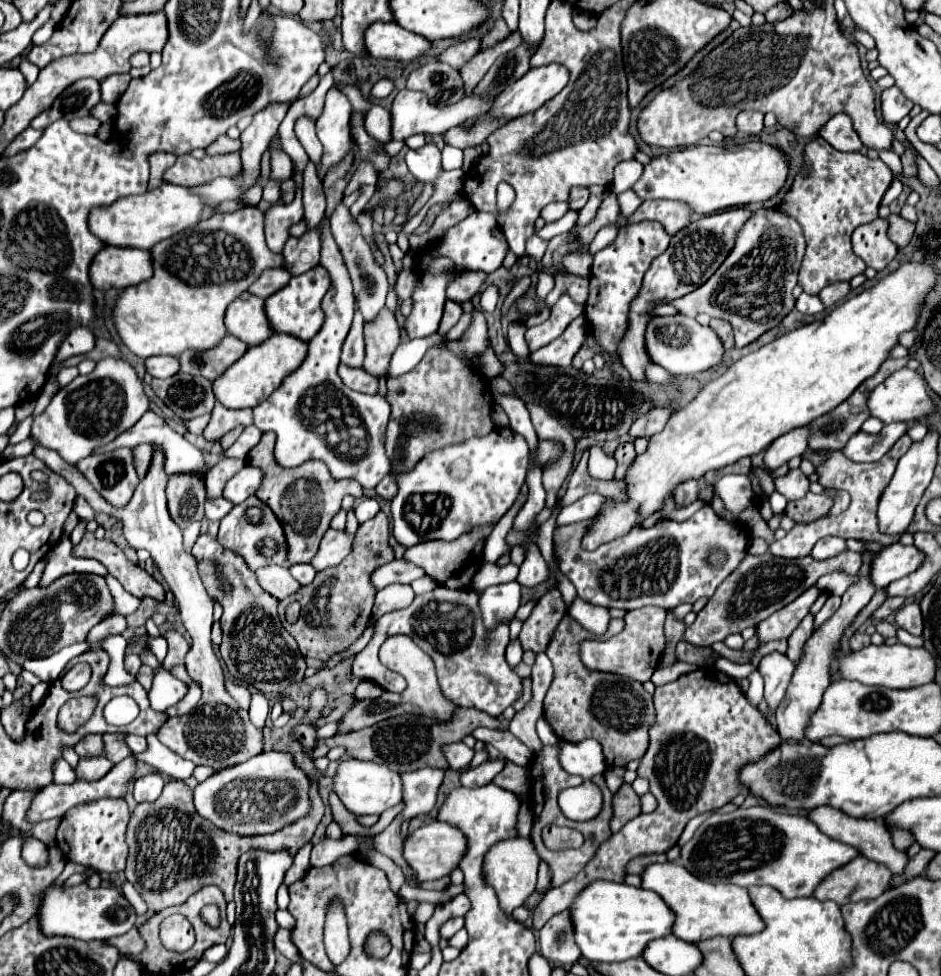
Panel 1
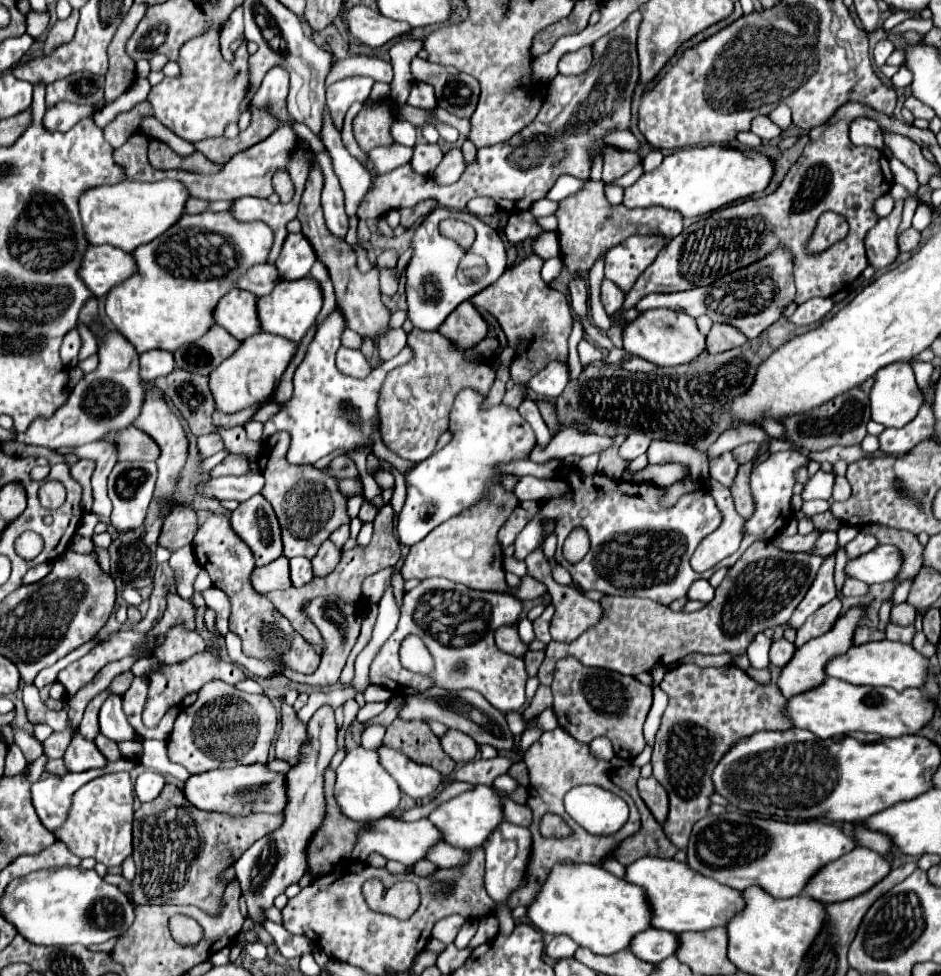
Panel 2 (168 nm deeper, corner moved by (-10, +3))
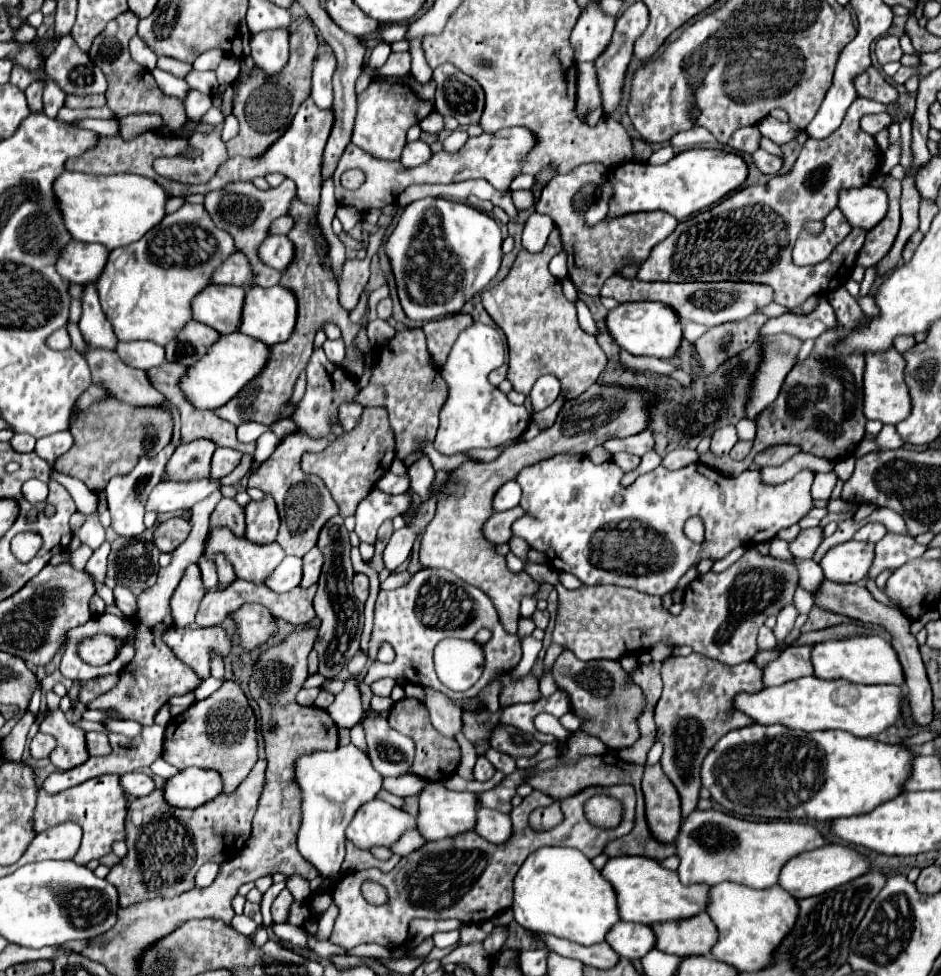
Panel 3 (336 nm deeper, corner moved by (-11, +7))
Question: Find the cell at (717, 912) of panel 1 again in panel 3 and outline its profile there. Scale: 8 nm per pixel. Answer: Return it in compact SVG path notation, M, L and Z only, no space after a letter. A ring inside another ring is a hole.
M615 857L615 859L607 861L607 865L603 867L601 873L603 873L603 877L607 881L611 881L611 885L617 891L617 897L619 897L619 915L621 915L623 921L645 923L645 925L663 923L663 921L683 921L683 919L699 915L709 905L709 891L711 891L709 885L705 885L705 883L683 885L679 881L677 871L665 869L659 861L651 861L649 857Z

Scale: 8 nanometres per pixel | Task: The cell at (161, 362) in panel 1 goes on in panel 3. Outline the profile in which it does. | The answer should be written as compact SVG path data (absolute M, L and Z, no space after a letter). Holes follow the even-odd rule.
M133 341L133 343L119 343L117 355L131 367L137 369L151 369L165 363L165 347L155 345L151 341Z

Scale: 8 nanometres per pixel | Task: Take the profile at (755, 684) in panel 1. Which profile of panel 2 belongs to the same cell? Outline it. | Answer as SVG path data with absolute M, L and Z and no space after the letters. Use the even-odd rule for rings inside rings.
M764 633L756 635L756 639L748 647L748 659L750 659L752 667L764 669L769 666L770 645L772 645L772 639L768 639Z

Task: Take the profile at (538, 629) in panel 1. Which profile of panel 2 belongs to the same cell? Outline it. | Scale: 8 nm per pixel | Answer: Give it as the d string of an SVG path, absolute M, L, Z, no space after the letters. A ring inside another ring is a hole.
M548 605L544 609L544 613L534 621L534 633L536 633L536 639L540 639L542 643L550 643L552 637L550 637L550 621L552 621L552 615L554 615L554 607Z

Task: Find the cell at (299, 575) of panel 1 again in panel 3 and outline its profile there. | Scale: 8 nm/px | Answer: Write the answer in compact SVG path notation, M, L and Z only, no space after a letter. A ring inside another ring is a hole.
M285 557L279 569L275 569L275 573L267 579L265 585L269 589L275 589L277 593L285 593L297 587L301 583L301 577L303 577L303 561L299 557Z

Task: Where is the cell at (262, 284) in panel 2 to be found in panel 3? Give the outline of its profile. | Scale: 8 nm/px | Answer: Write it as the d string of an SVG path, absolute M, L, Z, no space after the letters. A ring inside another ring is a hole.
M235 253L231 261L225 261L219 267L219 273L215 273L213 281L223 283L223 285L237 285L237 287L251 289L255 285L255 275L247 257L243 253Z

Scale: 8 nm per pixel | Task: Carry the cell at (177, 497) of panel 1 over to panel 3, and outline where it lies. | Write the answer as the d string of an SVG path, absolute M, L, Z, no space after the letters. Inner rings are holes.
M175 517L175 519L167 519L163 521L155 533L153 533L153 543L161 549L161 551L167 551L171 553L179 543L183 543L187 539L191 531L191 523L187 519L181 519L181 517Z

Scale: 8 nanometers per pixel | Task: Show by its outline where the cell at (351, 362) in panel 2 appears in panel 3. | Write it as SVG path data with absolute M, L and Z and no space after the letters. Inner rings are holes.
M327 339L323 343L323 349L325 349L329 361L335 361L335 365L343 363L343 359L345 359L345 343L343 343L343 339L335 339L335 341Z

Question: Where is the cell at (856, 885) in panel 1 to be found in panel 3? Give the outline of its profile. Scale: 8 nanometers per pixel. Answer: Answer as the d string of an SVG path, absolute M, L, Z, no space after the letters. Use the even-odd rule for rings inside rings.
M825 845L823 849L803 853L803 855L795 857L795 861L789 861L787 867L783 867L779 885L783 889L787 889L789 893L793 893L797 899L815 897L815 895L827 893L839 885L845 885L845 883L861 877L863 873L869 873L869 869L871 869L871 863L863 853L859 853L847 845Z

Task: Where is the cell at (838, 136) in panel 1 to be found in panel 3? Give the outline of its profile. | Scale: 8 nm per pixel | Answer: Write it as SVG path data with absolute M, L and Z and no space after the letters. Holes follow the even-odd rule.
M887 113L865 115L865 117L861 119L861 129L863 129L865 133L869 133L869 135L877 135L879 131L887 129L891 123L893 123L893 119L891 119L891 115L887 115Z

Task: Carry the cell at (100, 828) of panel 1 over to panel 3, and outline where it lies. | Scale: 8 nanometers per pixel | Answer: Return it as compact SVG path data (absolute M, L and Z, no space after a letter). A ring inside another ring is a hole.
M95 777L77 785L75 789L67 789L67 793L59 793L55 797L47 797L47 793L39 793L39 801L35 807L35 831L41 833L59 823L77 823L83 829L83 841L79 853L73 857L75 863L87 865L91 859L101 859L113 851L115 841L125 841L125 815L127 815L127 797L121 787L121 777Z

